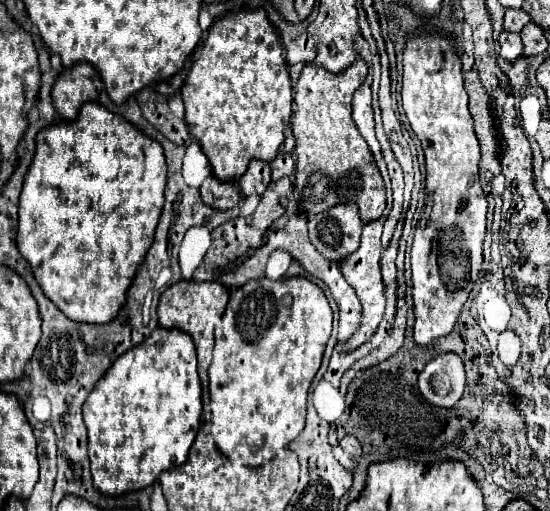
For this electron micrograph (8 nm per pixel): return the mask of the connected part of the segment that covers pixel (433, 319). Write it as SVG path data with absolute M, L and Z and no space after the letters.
M408 34L404 42L404 80L402 80L402 108L404 114L422 142L426 158L426 196L432 202L432 212L422 228L414 234L412 244L412 282L414 282L414 340L424 346L432 340L452 332L460 308L466 302L478 272L482 266L482 244L486 234L486 198L478 182L478 162L480 162L480 144L472 128L472 116L468 112L468 94L464 90L462 60L456 54L454 46L440 36L432 34Z

